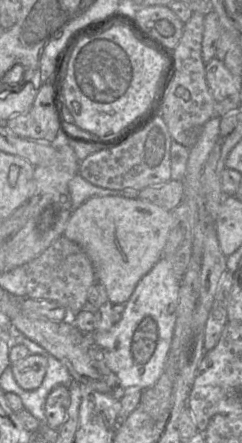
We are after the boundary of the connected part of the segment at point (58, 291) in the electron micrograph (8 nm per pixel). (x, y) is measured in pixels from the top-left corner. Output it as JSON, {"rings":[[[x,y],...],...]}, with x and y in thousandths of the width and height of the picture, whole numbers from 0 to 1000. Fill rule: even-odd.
{"rings":[[[264,530],[103,598],[107,670],[219,677],[273,695],[289,716],[339,700],[372,648],[401,634],[380,594],[347,564]]]}

